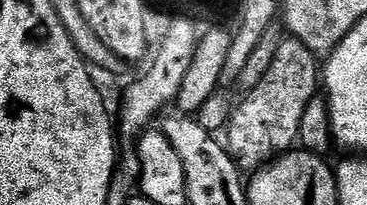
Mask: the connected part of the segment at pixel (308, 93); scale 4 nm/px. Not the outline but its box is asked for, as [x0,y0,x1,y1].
[228,39,320,171]

